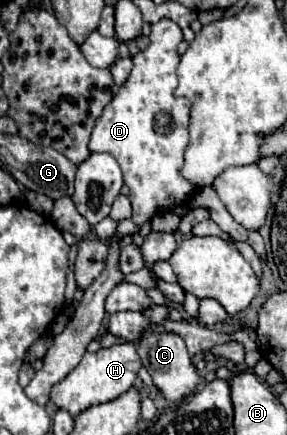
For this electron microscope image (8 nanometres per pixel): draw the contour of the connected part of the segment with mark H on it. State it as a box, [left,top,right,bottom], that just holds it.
[51,343,141,417]

